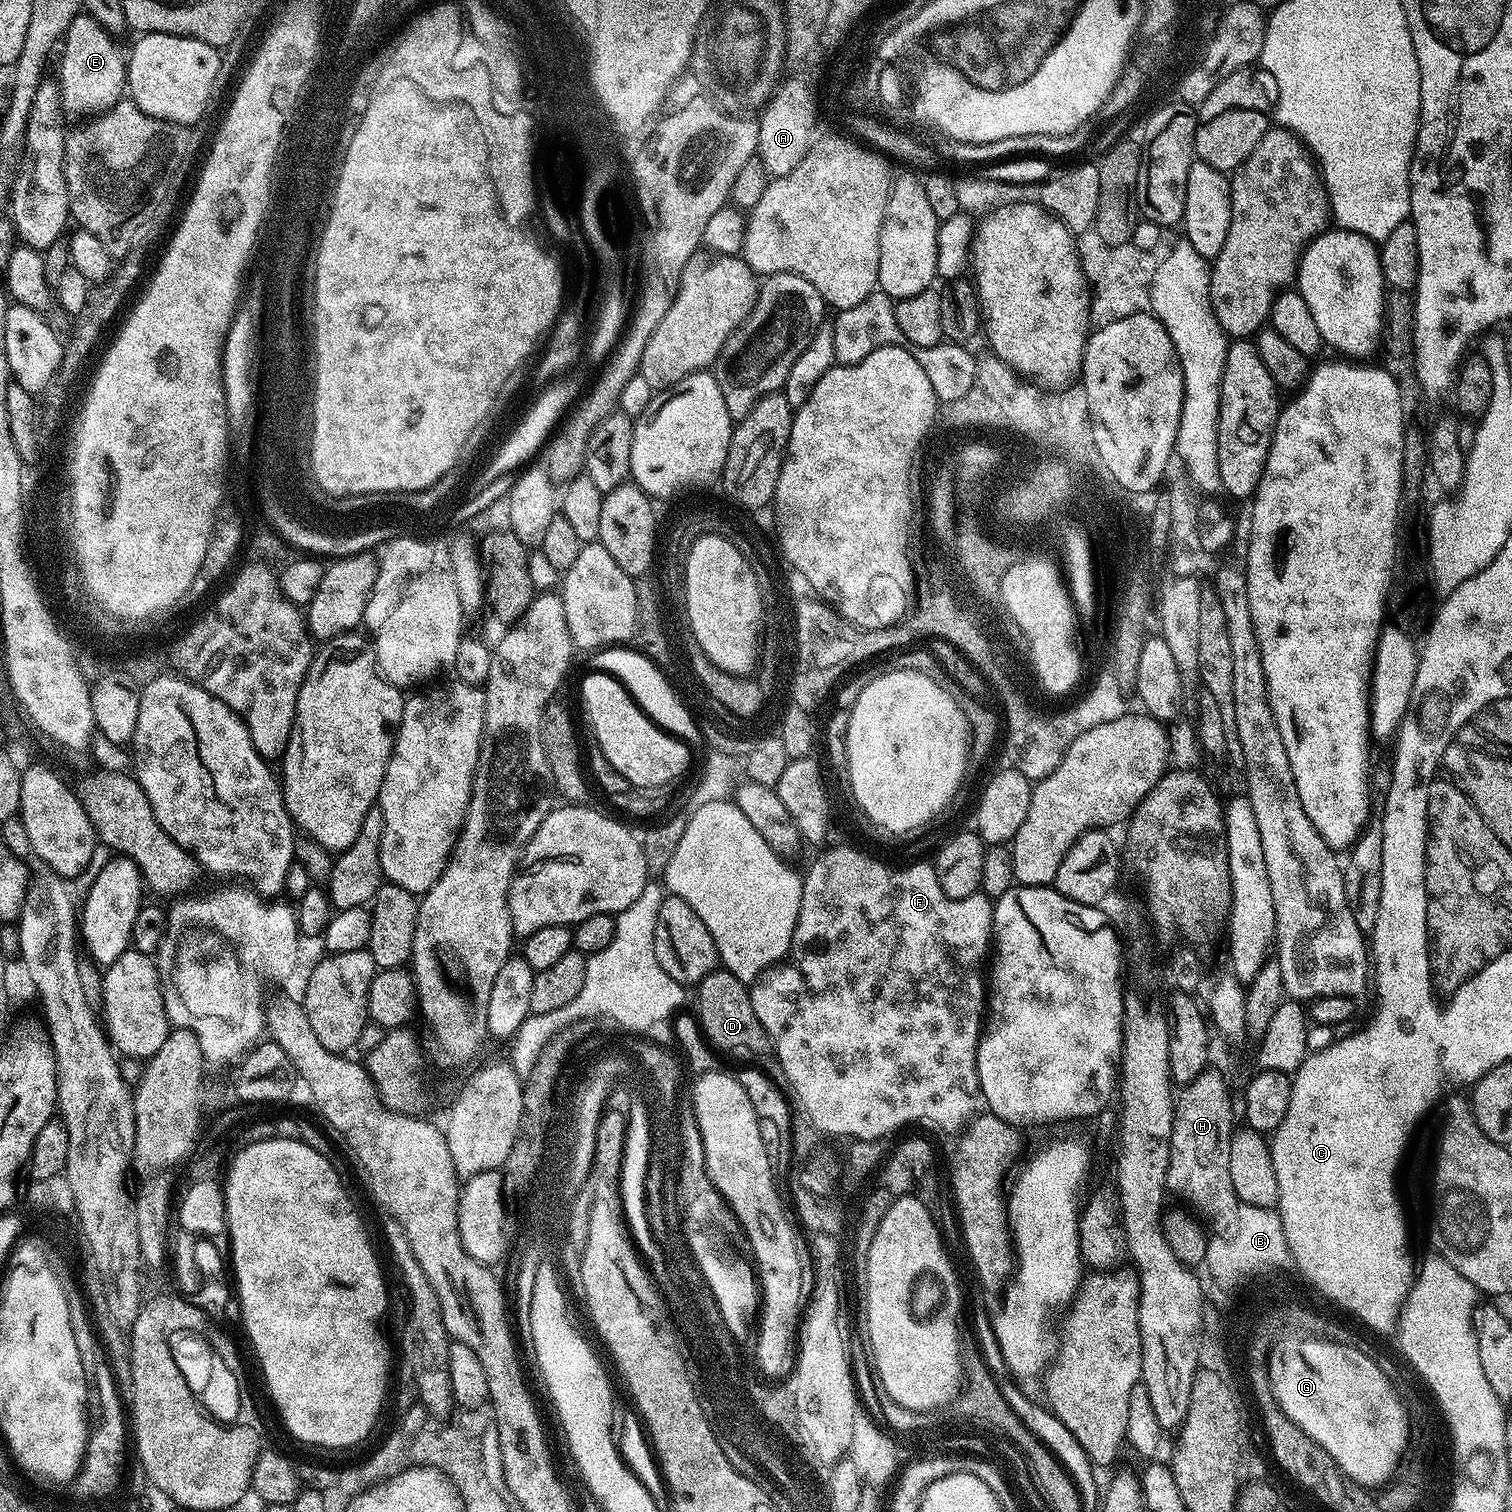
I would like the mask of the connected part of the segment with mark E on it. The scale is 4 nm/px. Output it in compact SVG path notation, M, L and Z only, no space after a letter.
M81 14L70 22L68 31L64 34L62 49L64 53L60 56L60 76L58 83L60 86L60 98L64 101L65 109L72 112L92 112L88 114L99 114L106 112L108 109L122 99L126 92L126 56L116 45L116 40L111 31L106 29L95 20L93 16Z

